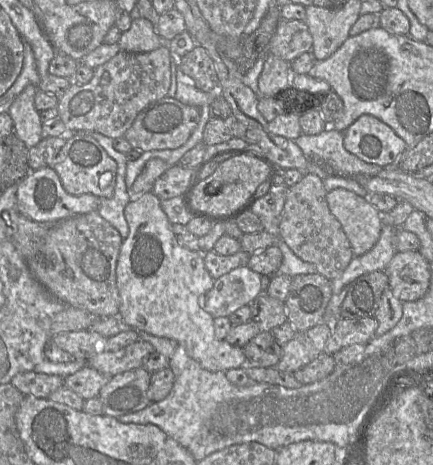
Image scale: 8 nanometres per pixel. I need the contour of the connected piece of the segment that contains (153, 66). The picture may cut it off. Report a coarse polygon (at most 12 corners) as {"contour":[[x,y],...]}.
{"contour":[[119,51],[57,105],[68,131],[124,137],[167,97],[171,53]]}

